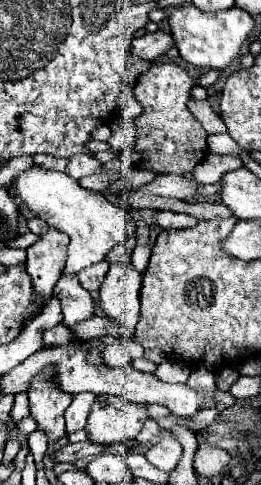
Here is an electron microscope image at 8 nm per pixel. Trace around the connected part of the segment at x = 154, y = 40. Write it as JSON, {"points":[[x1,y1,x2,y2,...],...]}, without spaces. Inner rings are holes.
{"points":[[164,31,146,33,146,35,132,41,132,55,152,63,160,55,164,55,172,45,174,45,174,41,172,41,170,33,164,33]]}

